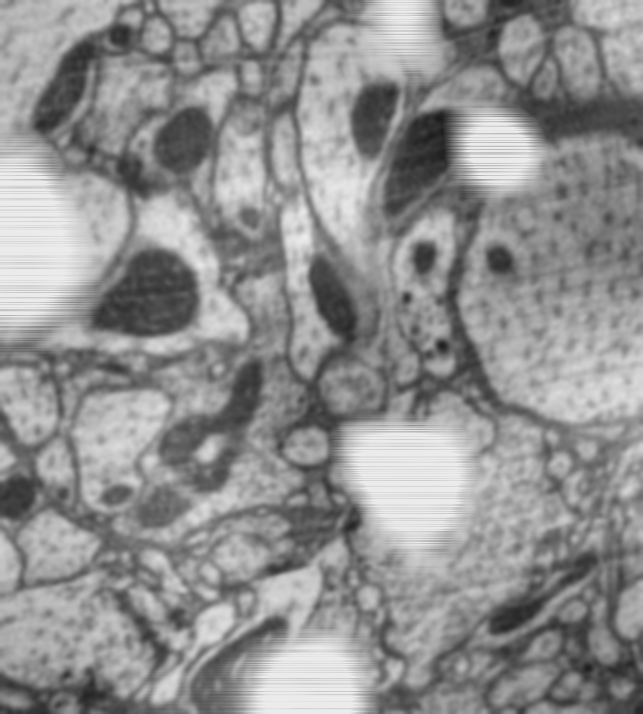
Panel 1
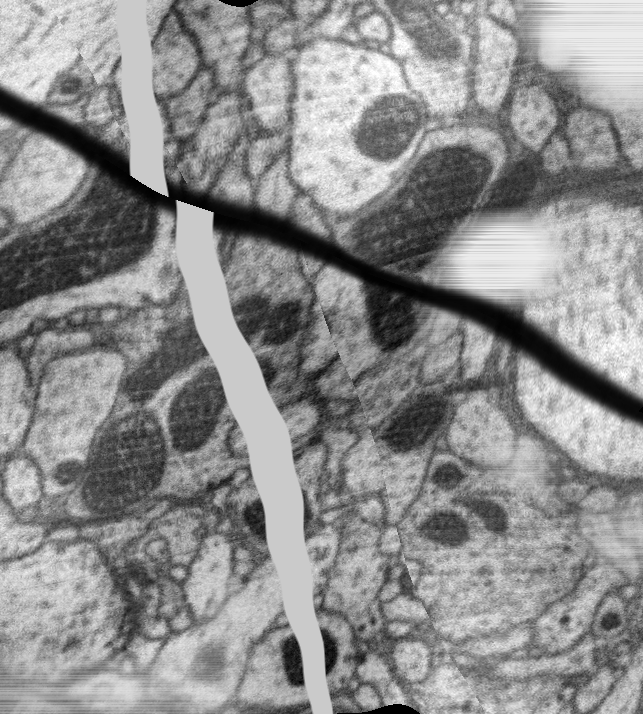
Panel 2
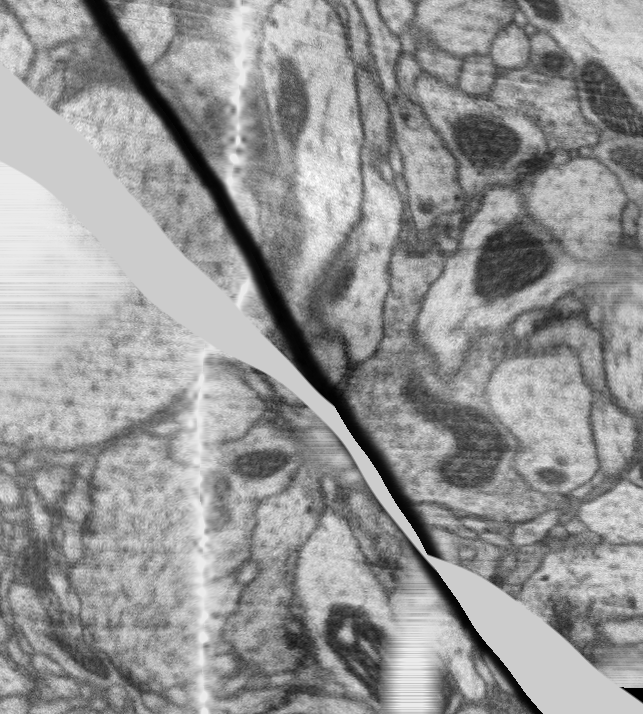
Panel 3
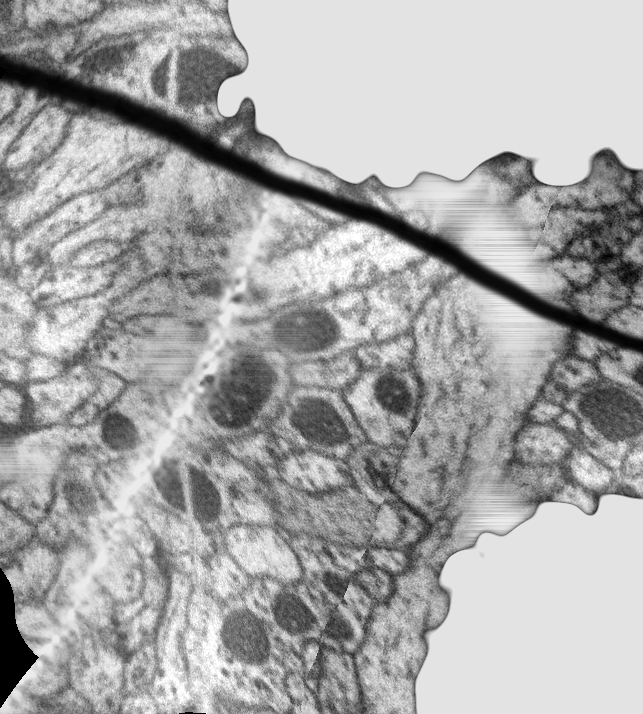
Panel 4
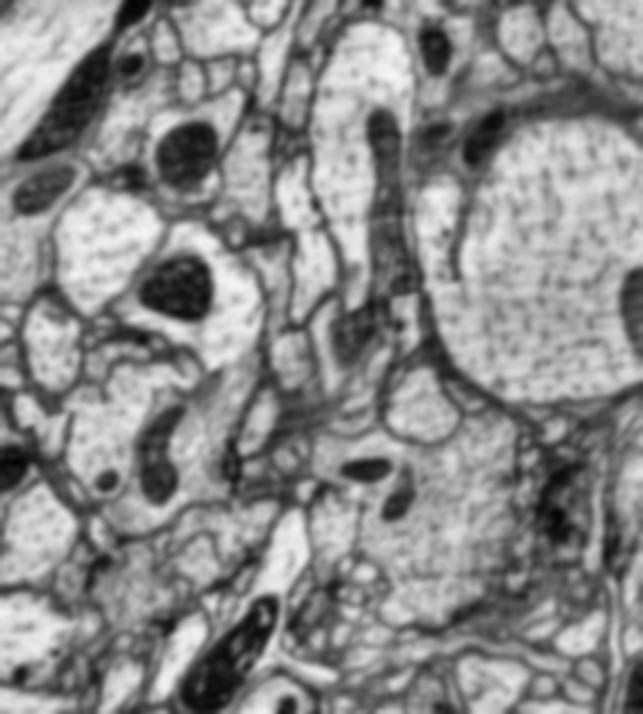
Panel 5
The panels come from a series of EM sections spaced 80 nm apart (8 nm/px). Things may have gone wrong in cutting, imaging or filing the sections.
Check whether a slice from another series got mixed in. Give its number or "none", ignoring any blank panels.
4

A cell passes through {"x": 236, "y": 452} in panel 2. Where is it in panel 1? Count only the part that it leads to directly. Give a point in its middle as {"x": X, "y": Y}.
{"x": 308, "y": 446}

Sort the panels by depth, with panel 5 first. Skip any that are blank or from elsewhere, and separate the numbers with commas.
5, 3, 1, 2

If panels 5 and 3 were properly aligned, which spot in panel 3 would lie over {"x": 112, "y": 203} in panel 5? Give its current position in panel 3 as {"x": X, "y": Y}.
{"x": 566, "y": 177}

